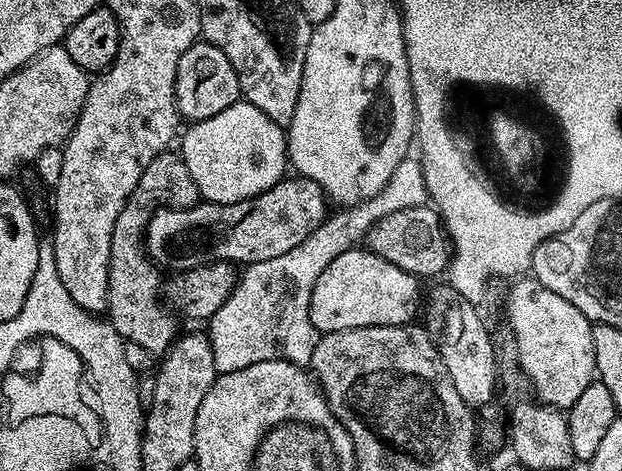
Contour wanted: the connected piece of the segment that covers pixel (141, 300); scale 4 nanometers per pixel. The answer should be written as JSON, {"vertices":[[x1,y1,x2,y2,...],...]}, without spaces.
{"vertices":[[168,151,157,155,157,159,145,167,141,179,137,179,133,195,129,195,121,215,117,215,117,223,113,223,105,317,124,341,138,343,156,355,166,353,175,344,181,328,176,314,165,304,164,274,147,255,147,225,158,209,184,209,199,200,199,188,193,183,193,175,189,175,189,167,185,167,178,152]]}

